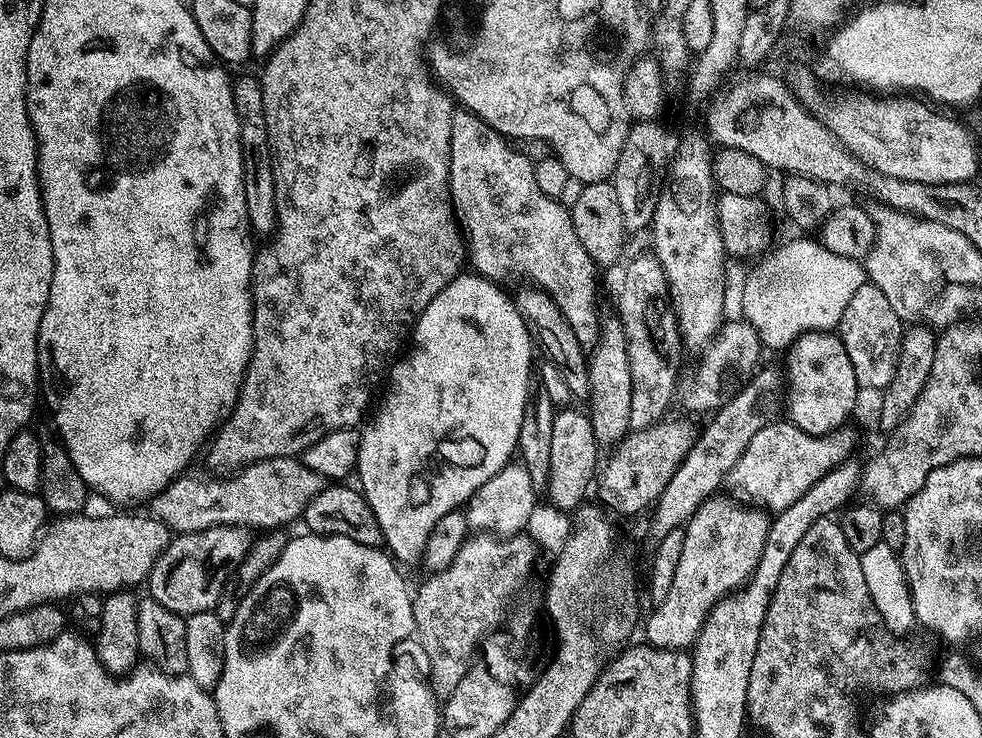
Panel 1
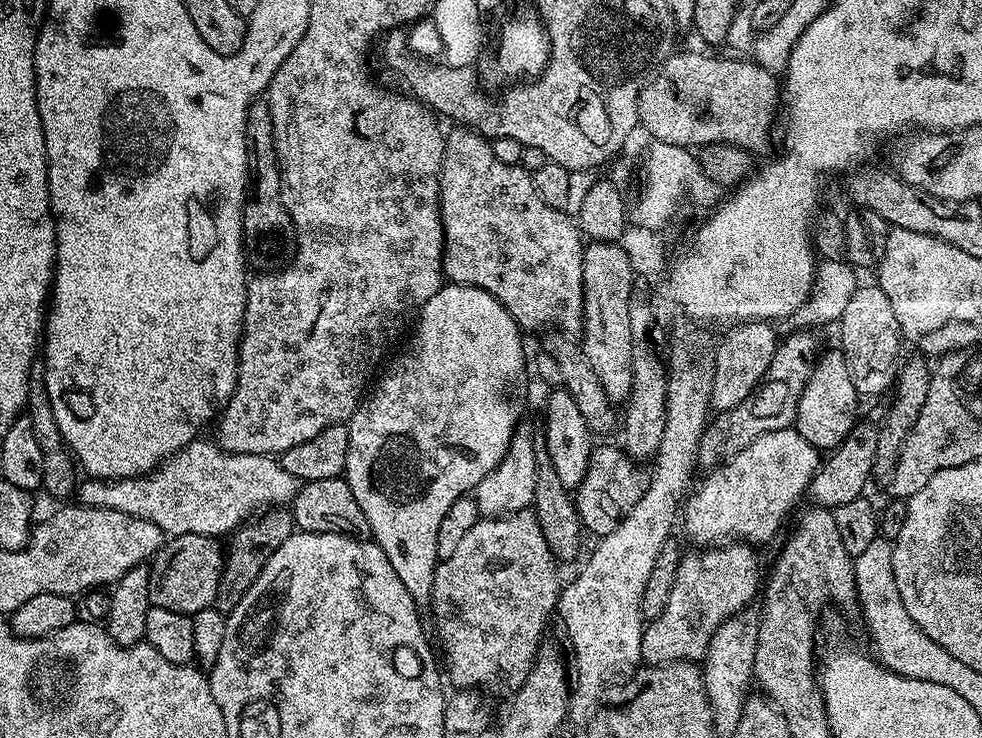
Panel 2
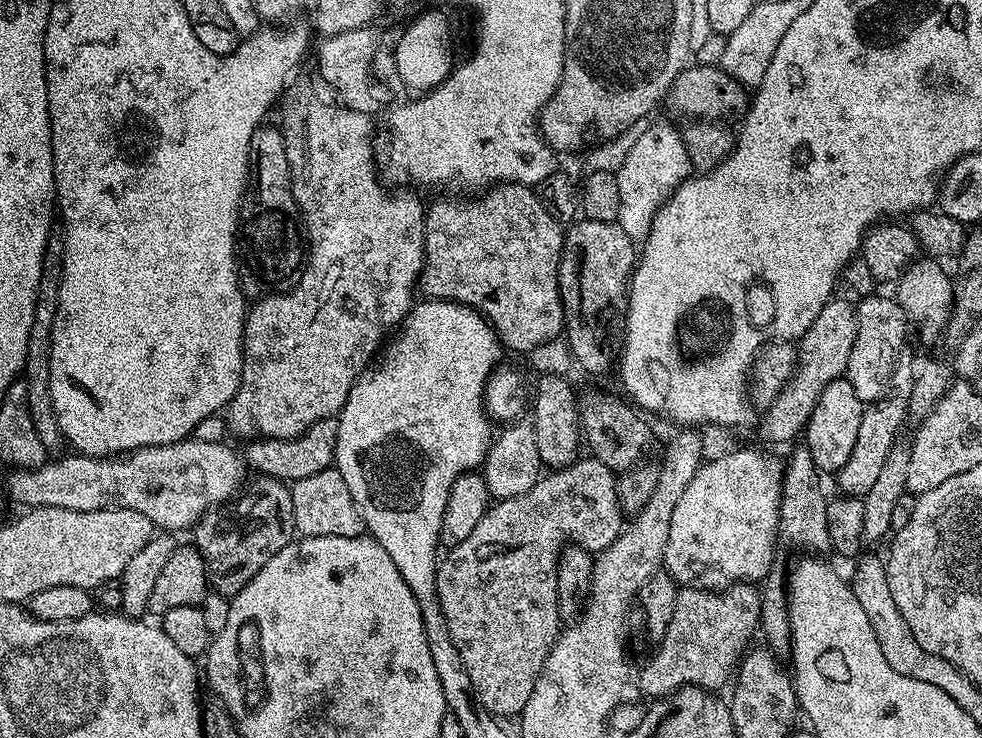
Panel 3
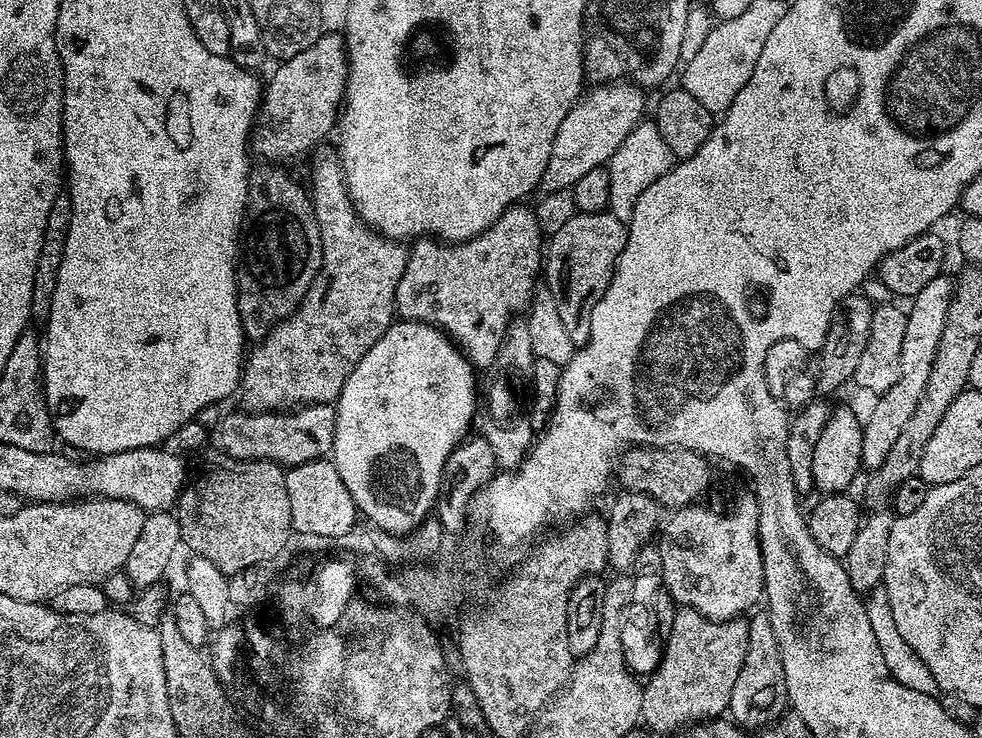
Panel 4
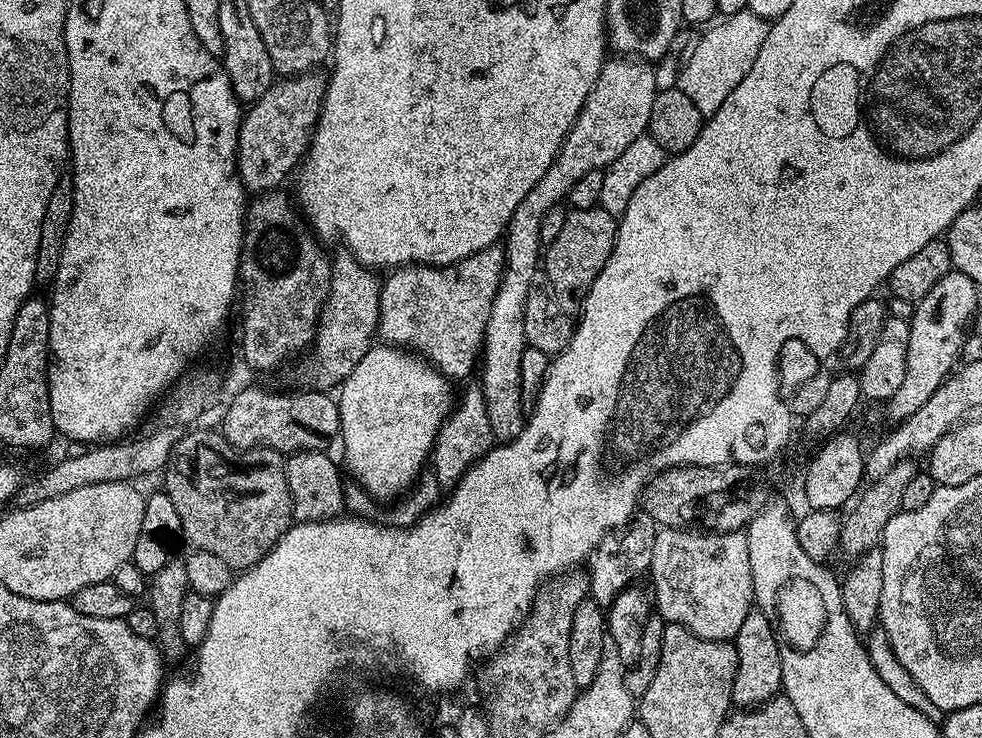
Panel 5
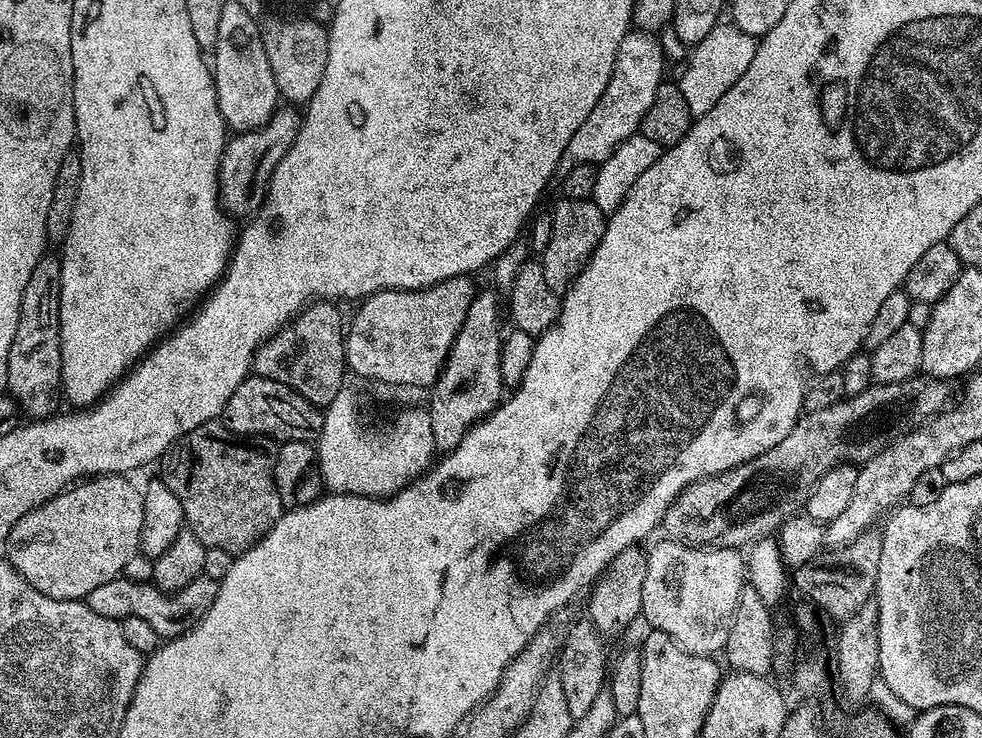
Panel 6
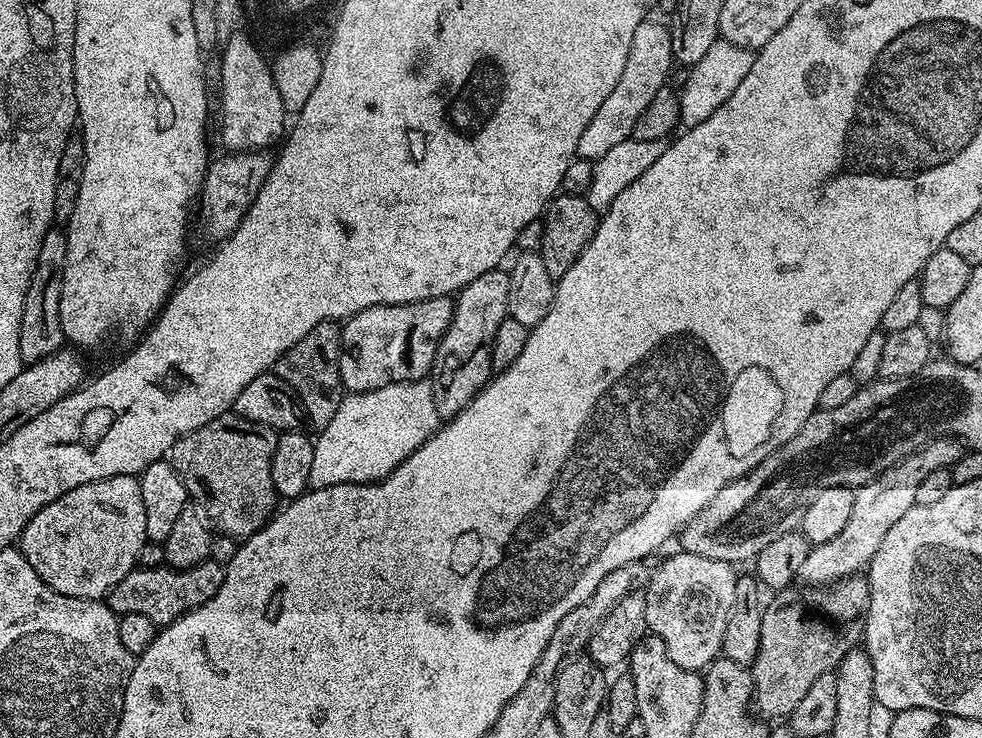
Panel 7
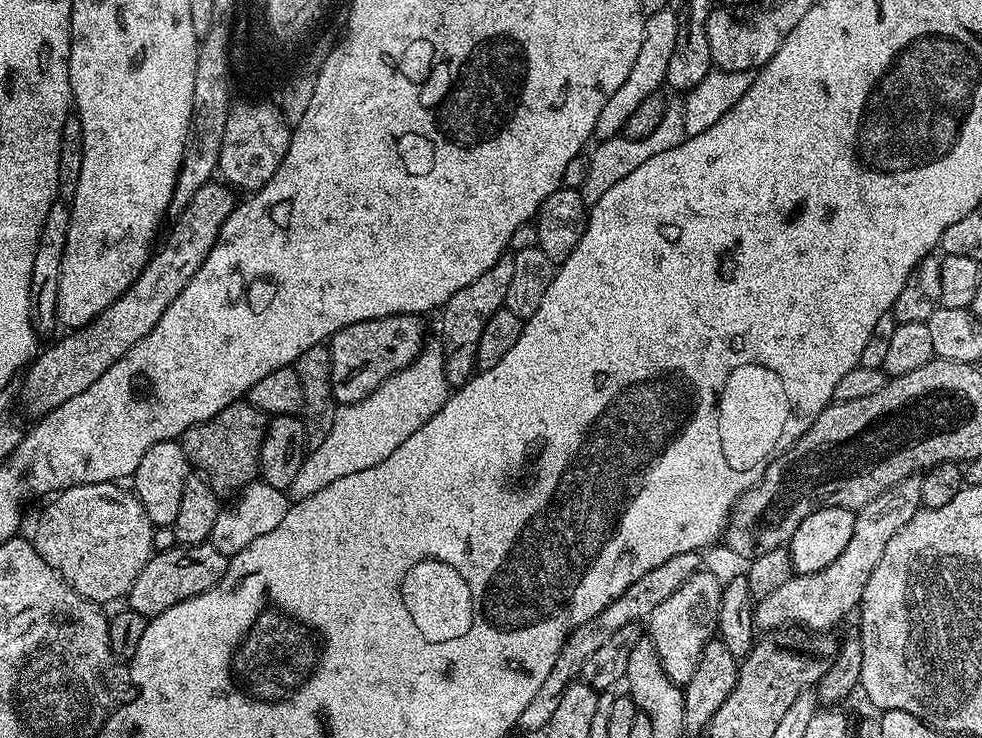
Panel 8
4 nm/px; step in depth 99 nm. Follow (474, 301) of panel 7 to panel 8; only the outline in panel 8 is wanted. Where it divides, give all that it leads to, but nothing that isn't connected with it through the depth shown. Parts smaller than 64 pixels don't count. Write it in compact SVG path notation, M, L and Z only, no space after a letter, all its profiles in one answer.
M505 254L498 262L494 262L494 266L490 266L490 270L486 270L486 274L474 278L470 286L462 286L458 294L454 294L445 302L438 340L444 349L444 369L449 385L466 384L477 371L476 355L478 338L482 338L482 326L486 326L490 314L504 307L506 286L510 286L512 275L514 275L514 262L511 255Z

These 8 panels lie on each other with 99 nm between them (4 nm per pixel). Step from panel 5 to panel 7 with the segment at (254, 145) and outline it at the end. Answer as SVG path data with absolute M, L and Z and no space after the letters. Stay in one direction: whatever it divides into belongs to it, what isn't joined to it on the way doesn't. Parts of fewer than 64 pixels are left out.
M271 151L227 153L224 157L209 163L204 175L200 195L196 200L198 210L198 230L208 240L223 242L227 236L232 236L234 230L241 224L242 218L249 212L254 198L258 198L258 190L266 182L272 169L274 156Z

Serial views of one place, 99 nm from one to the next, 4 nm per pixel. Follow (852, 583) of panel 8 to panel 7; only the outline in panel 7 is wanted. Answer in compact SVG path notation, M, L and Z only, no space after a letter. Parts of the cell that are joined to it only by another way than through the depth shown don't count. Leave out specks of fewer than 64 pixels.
M933 438L917 452L911 452L893 468L888 468L881 476L875 477L869 484L861 484L854 492L854 510L846 522L846 530L830 542L817 544L809 551L806 562L802 562L798 573L799 583L835 585L848 577L863 573L871 564L878 546L886 533L917 503L918 482L934 470L951 469L962 455L962 444L956 438Z

